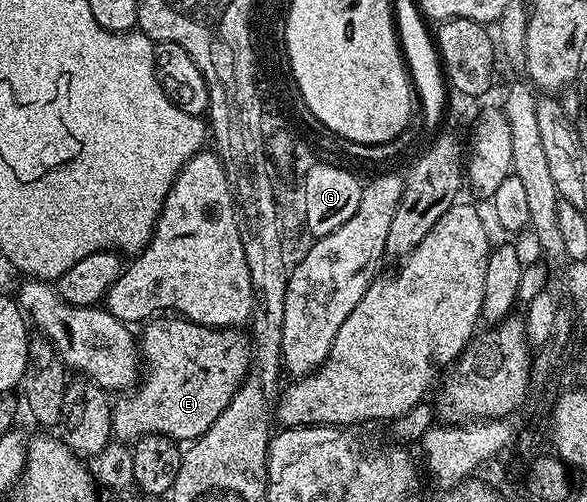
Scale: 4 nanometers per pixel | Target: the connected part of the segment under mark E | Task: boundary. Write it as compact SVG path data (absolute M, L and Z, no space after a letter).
M161 315L150 320L139 333L139 348L143 358L143 376L139 384L128 395L116 398L113 405L113 437L118 442L136 443L154 433L171 437L178 443L192 443L202 437L223 415L223 411L231 403L231 399L239 391L249 374L251 341L241 334L237 327L212 329L209 325L200 325L194 321L186 321L180 316Z

